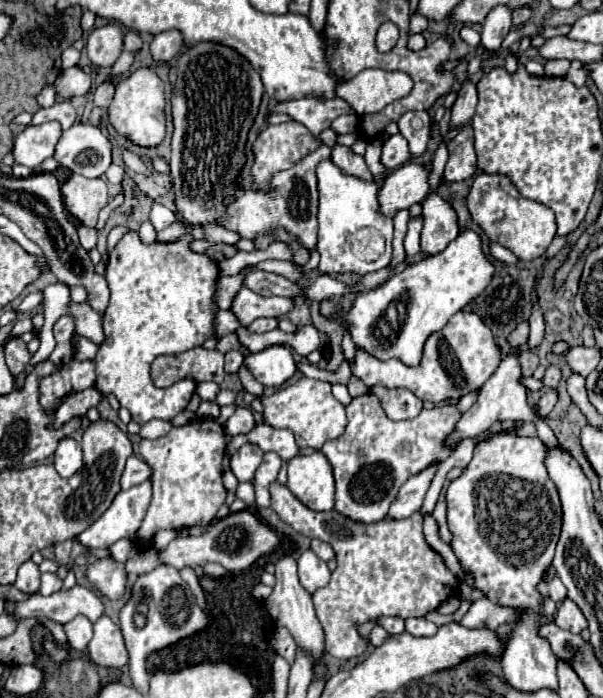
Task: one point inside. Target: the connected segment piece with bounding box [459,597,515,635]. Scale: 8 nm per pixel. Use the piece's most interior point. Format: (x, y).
(481, 613)

